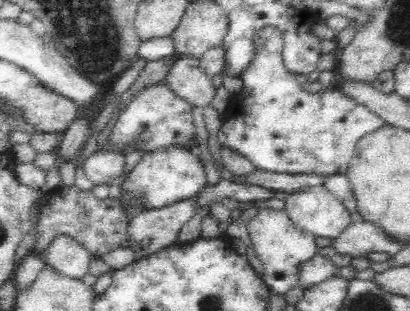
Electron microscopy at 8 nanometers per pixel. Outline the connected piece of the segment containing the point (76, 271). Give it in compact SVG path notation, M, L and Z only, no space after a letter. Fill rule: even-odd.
M66 234L55 235L43 253L48 266L63 276L76 279L88 273L91 257L82 244Z

